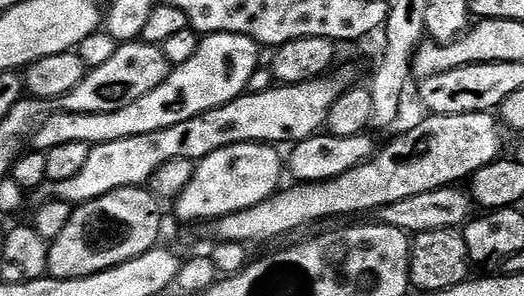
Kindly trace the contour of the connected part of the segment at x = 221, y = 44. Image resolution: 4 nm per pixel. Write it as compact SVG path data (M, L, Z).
M214 32L201 39L198 50L194 50L194 58L175 65L172 73L162 82L162 86L154 86L150 94L138 98L138 102L130 102L130 106L122 106L122 110L114 110L110 114L74 114L73 112L57 111L49 115L37 127L31 137L30 144L37 152L49 152L54 146L63 146L66 142L86 142L90 145L118 142L118 138L134 138L138 134L154 134L154 130L166 130L166 126L178 126L178 122L186 122L198 114L206 114L234 98L245 95L249 91L252 79L256 76L256 67L260 64L261 45L249 36Z

